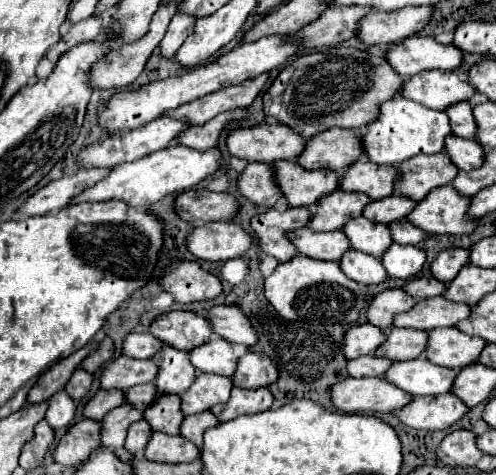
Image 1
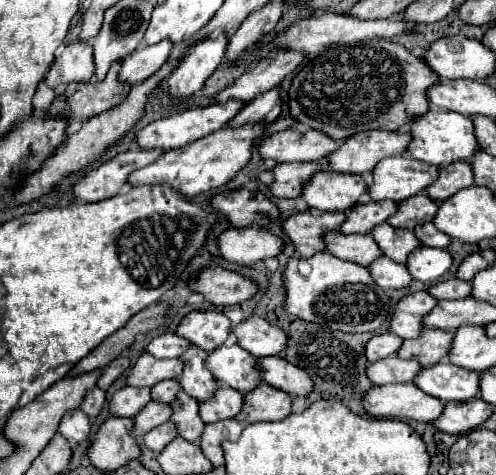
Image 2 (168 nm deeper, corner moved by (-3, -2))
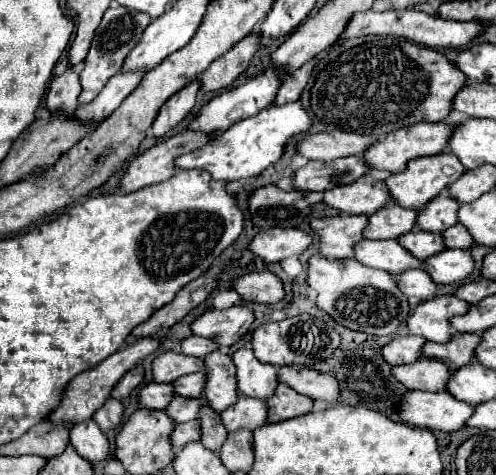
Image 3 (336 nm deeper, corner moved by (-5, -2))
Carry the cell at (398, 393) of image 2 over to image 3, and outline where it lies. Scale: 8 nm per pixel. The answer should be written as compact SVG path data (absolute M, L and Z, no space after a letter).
M411 391L405 399L403 399L403 405L401 405L401 411L399 411L401 419L409 425L415 425L415 427L427 427L431 431L459 431L461 427L467 425L467 419L473 415L473 407L455 399L451 393L443 391L443 393L425 393L425 391Z

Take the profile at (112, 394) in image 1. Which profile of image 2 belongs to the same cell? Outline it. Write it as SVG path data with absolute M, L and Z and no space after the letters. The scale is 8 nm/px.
M123 387L113 393L109 411L115 417L133 417L151 401L151 389L137 389L137 387Z

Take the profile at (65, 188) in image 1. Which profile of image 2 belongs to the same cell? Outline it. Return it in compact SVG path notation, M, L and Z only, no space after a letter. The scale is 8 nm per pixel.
M131 149L125 153L115 155L107 163L91 169L87 175L83 175L73 187L71 195L77 201L83 203L97 203L103 199L109 199L127 185L125 177L133 173L135 169L141 169L149 163L153 163L161 153L157 151L143 151L143 149Z

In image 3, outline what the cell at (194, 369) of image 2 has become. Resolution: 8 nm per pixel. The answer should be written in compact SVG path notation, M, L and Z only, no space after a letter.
M211 353L211 357L205 357L205 361L207 361L205 397L209 401L209 407L221 413L237 403L235 363L229 355L223 353Z

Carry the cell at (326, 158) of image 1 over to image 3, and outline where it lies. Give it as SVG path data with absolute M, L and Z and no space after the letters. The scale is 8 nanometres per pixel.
M419 123L419 125L403 127L403 129L397 129L395 133L389 133L385 141L377 141L375 145L371 145L371 149L363 153L363 157L367 157L367 163L373 169L385 169L391 173L399 173L407 167L411 159L441 153L449 145L453 131L455 131L455 125L447 125L447 123Z

